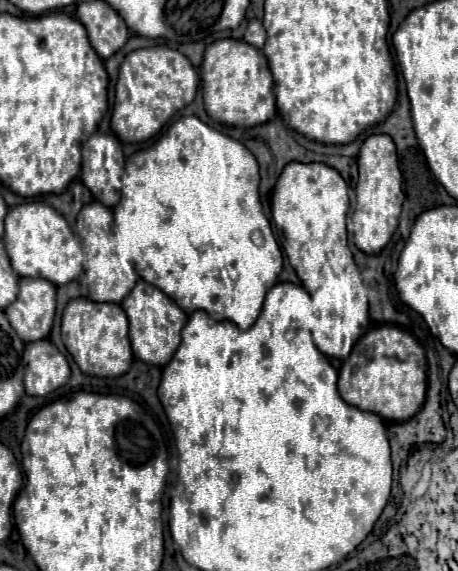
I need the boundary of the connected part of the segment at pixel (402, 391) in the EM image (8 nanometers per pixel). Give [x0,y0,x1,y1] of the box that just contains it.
[338,326,426,422]

